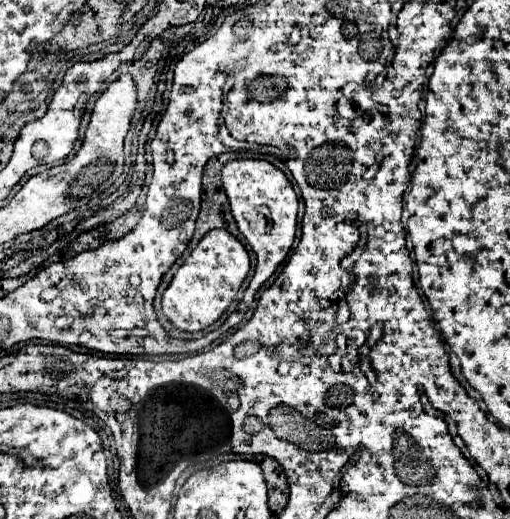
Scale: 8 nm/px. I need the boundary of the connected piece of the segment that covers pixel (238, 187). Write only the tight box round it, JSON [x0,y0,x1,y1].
[221,159,299,295]

